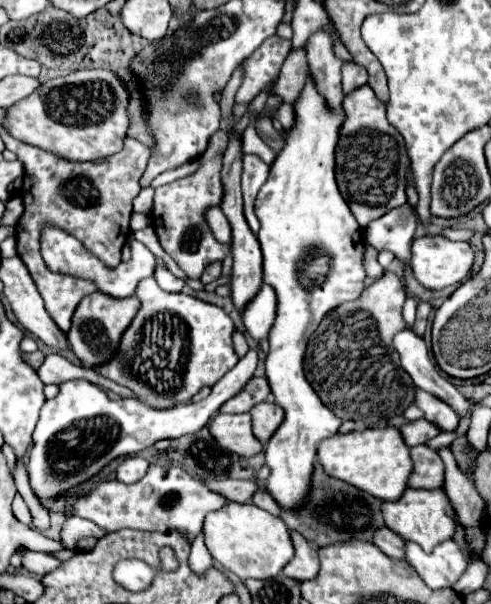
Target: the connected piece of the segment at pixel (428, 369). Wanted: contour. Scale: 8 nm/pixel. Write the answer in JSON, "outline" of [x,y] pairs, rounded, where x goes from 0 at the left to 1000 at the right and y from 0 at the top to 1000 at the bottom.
{"outline":[[[817,548],[804,555],[804,578],[817,588],[821,611],[837,621],[837,627],[845,631],[845,637],[853,637],[853,644],[910,667],[919,677],[927,677],[935,694],[955,687],[959,664],[943,657],[927,637],[919,637],[910,627],[894,621],[886,601],[874,591],[870,571],[857,558],[849,558],[841,548]]]}

